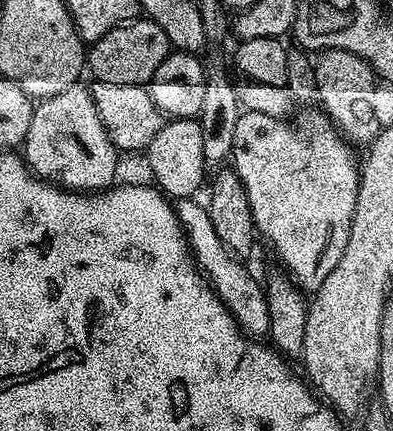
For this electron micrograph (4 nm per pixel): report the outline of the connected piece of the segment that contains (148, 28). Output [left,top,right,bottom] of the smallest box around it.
[88,20,172,84]

